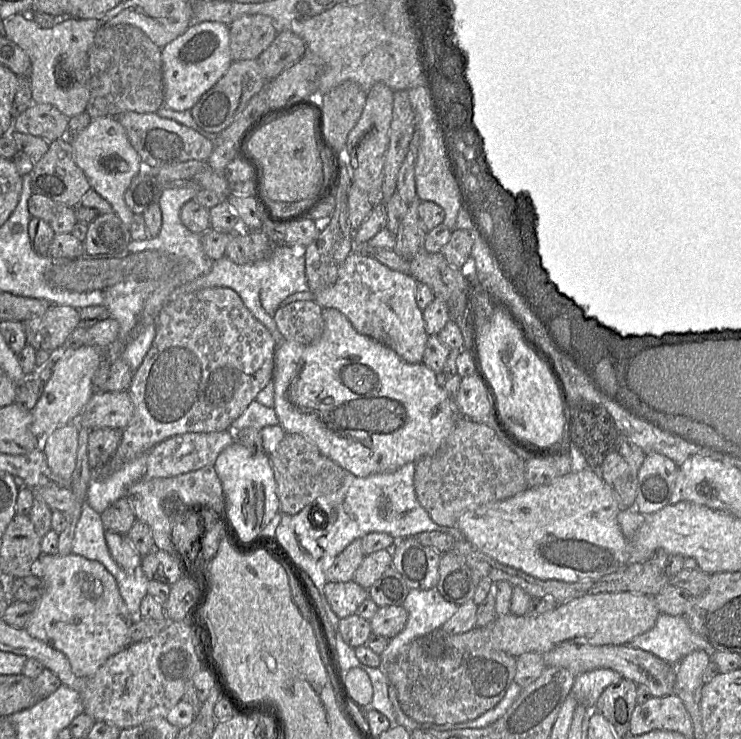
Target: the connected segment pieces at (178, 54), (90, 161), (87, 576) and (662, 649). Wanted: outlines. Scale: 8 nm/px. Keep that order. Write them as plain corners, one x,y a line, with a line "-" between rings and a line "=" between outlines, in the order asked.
221,22
193,23
181,36
161,49
165,106
178,112
190,110
232,64
229,26
=
113,116
93,118
84,129
71,135
69,141
75,162
86,175
91,188
110,203
113,212
130,230
134,213
126,205
124,194
131,181
144,170
144,166
124,127
=
72,553
63,556
42,554
34,572
43,579
45,589
40,599
34,603
25,630
32,637
64,654
76,676
92,676
111,656
130,645
130,628
136,618
129,612
114,576
102,563
=
660,614
653,628
635,637
629,646
649,652
665,662
678,663
696,650
704,650
710,657
716,652
701,637
692,632
684,616

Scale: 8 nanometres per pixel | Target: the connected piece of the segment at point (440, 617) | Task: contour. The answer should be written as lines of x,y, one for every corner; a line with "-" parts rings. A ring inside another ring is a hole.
436,587
428,590
410,589
402,606
408,615
406,625
389,640
387,647
379,655
381,666
392,662
416,638
441,628
459,607
445,600

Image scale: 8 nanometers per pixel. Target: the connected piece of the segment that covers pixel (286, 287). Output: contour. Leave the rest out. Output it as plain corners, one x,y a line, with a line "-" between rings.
274,245
270,254
262,260
252,264
239,265
224,256
212,263
210,271
188,283
176,287
168,296
173,301
179,296
211,287
227,287
234,290
242,299
252,315
259,320
276,340
276,348
283,341
272,315
268,314
261,305
260,297
267,300
267,307
271,303
273,311
291,294
309,291
305,271
306,248
300,245

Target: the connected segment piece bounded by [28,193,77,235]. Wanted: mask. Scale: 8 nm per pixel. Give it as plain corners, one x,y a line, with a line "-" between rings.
34,193
28,200
28,210
32,217
43,219
56,235
71,233
77,222
75,208
66,207

